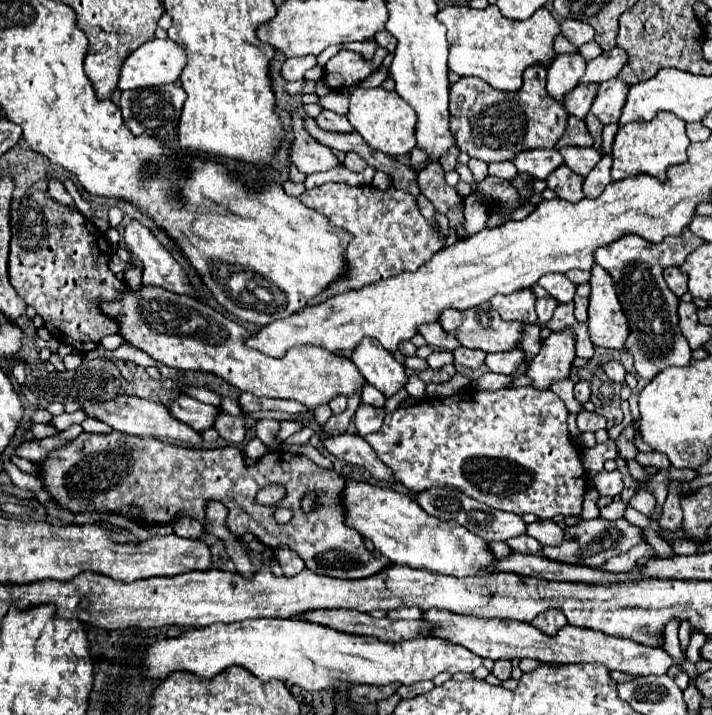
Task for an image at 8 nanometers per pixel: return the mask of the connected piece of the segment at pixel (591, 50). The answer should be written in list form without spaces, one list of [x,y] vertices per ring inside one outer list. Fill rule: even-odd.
[[[591,40],[591,42],[583,44],[583,46],[579,48],[579,52],[581,52],[581,56],[583,56],[585,60],[593,60],[593,58],[597,58],[603,50],[601,50],[601,46],[599,46],[595,40]]]

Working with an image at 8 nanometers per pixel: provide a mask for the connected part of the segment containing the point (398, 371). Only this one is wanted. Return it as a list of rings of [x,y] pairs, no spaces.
[[[363,340],[363,344],[353,350],[351,360],[359,368],[367,384],[383,392],[385,398],[391,398],[407,384],[405,368],[377,340]]]

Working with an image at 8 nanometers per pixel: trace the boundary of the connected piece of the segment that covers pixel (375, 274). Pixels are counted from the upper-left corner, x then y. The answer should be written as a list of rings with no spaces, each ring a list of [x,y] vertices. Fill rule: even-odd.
[[[327,182],[313,190],[305,190],[301,194],[301,202],[327,216],[337,228],[353,234],[353,240],[347,248],[347,264],[351,264],[347,280],[339,280],[339,284],[327,288],[327,292],[323,292],[319,300],[311,300],[311,304],[319,304],[339,292],[361,288],[363,284],[377,282],[381,276],[397,276],[405,270],[405,266],[421,266],[443,248],[439,228],[431,226],[421,216],[415,198],[393,186],[389,186],[387,190],[379,190],[375,186],[349,186]]]

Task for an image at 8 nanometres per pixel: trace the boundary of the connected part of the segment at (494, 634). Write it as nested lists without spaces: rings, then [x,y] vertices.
[[[427,610],[423,614],[425,620],[431,620],[431,624],[439,624],[439,628],[445,628],[439,632],[439,638],[445,638],[453,644],[461,644],[475,652],[481,658],[491,660],[513,660],[513,658],[535,658],[539,662],[557,662],[557,664],[579,664],[579,662],[599,662],[605,664],[609,670],[619,670],[627,674],[647,676],[647,674],[665,674],[669,666],[673,664],[671,656],[661,648],[643,646],[637,642],[631,642],[627,638],[609,636],[597,630],[577,628],[567,624],[557,634],[547,636],[539,628],[519,622],[519,620],[501,620],[501,618],[473,618],[473,616],[459,616],[453,612],[443,610]]]

